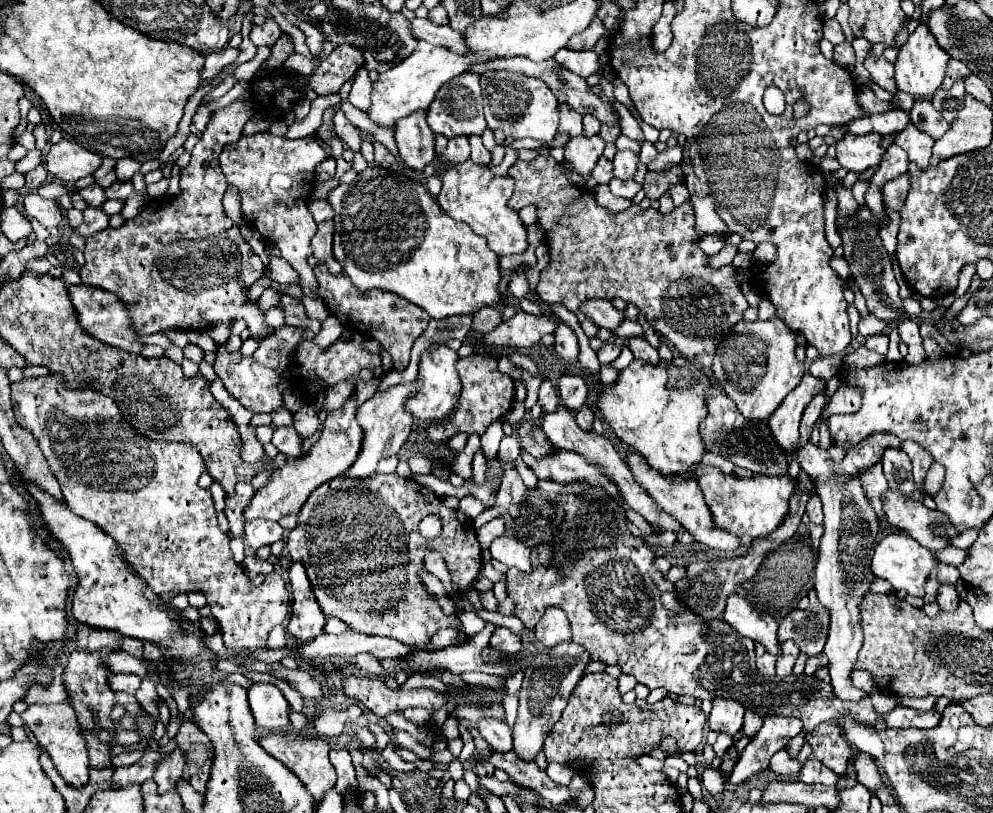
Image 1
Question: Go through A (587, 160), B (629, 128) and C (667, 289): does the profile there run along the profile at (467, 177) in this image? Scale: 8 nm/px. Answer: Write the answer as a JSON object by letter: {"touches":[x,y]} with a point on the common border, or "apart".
{"A":"apart","B":"apart","C":{"touches":[509,193]}}

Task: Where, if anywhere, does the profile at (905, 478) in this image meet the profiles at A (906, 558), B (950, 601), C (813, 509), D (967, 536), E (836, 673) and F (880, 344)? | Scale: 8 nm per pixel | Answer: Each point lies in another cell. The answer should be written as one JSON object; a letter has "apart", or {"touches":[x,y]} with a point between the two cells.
{"A":"apart","B":"apart","C":"apart","D":"apart","E":{"touches":[888,448]},"F":"apart"}

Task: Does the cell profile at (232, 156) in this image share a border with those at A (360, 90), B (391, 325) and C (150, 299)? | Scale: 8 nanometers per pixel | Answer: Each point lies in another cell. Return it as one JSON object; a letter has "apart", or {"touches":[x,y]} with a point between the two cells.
{"A":"apart","B":{"touches":[315,277]},"C":{"touches":[219,161]}}

